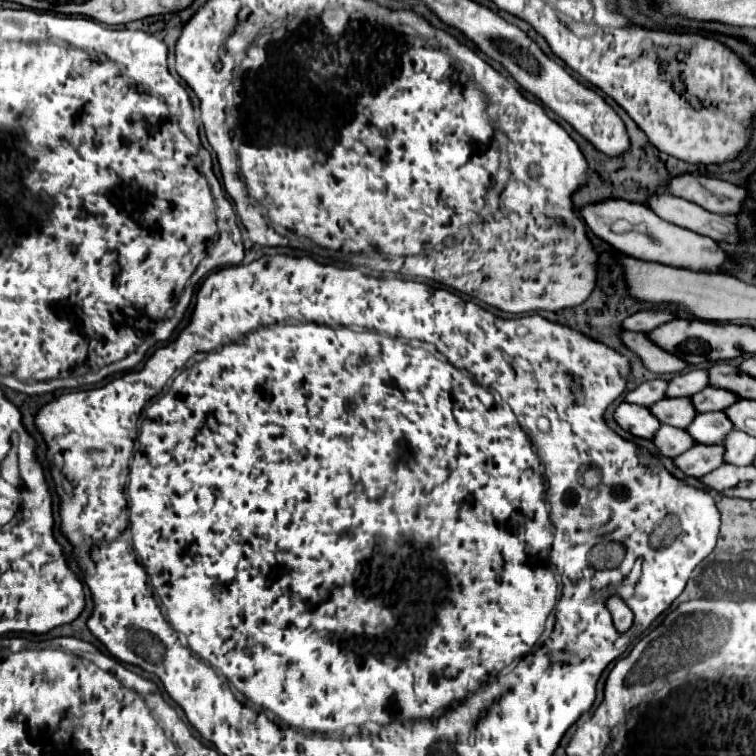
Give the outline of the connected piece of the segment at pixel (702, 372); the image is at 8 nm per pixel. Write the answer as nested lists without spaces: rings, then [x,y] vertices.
[[[705,368],[691,370],[685,374],[677,374],[669,380],[667,398],[681,398],[681,396],[693,396],[709,386],[709,372]]]

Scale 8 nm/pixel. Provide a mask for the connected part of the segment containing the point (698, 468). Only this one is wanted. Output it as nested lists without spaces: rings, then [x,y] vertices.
[[[695,444],[691,450],[683,452],[681,456],[675,458],[675,464],[687,474],[687,476],[695,476],[701,478],[707,472],[719,468],[725,460],[725,446],[723,444],[713,444],[713,446],[705,446],[705,444]]]

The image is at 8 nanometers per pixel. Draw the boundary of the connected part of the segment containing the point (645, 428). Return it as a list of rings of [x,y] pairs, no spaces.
[[[621,402],[617,406],[615,420],[619,426],[623,426],[625,430],[641,438],[653,438],[661,426],[659,418],[657,416],[653,418],[653,412],[649,410],[649,406],[639,406],[629,402]]]

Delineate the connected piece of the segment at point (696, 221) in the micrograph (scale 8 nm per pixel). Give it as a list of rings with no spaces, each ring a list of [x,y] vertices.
[[[653,194],[647,206],[651,206],[657,212],[657,216],[661,216],[663,220],[673,222],[677,226],[685,226],[693,232],[711,236],[717,242],[737,244],[741,240],[737,220],[733,216],[713,214],[693,202],[681,200],[671,194]]]

